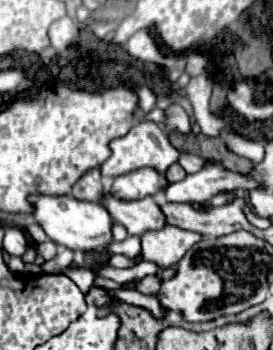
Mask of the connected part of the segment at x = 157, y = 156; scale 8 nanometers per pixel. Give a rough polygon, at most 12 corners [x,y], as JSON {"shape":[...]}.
{"shape":[[136,123],[110,143],[106,177],[140,167],[164,173],[178,161],[160,125]]}

